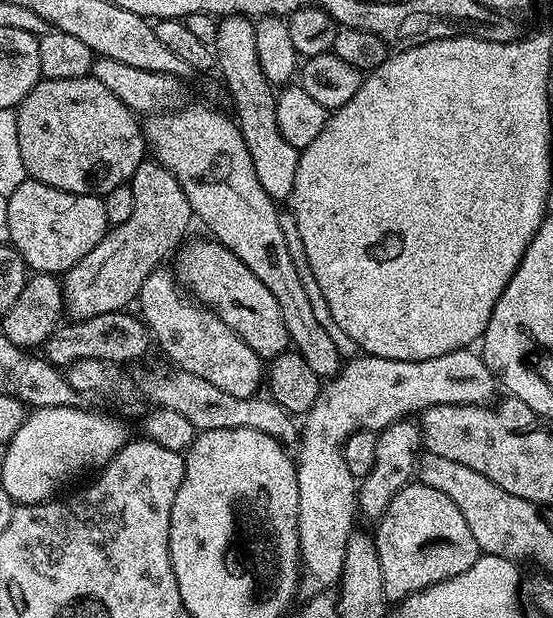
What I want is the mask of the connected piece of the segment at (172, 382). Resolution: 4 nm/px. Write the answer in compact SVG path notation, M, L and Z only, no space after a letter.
M176 368L171 372L175 373L158 373L155 369L147 369L143 374L138 374L139 390L152 406L177 411L177 415L185 415L185 419L193 423L196 431L249 427L253 431L261 431L277 438L284 446L291 447L296 444L296 418L284 411L276 401L272 401L270 396L229 395L229 391L221 391L221 387L213 387L213 383L207 382L206 379L197 379L197 375L186 373L183 369Z

